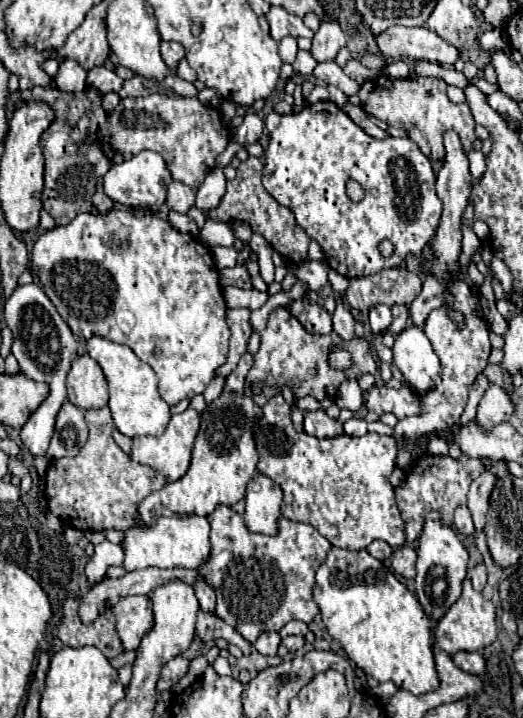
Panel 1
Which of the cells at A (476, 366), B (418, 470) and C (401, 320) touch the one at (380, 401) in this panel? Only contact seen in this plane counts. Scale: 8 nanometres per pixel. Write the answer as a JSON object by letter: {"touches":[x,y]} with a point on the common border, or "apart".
{"A":{"touches":[410,415]},"B":"apart","C":"apart"}

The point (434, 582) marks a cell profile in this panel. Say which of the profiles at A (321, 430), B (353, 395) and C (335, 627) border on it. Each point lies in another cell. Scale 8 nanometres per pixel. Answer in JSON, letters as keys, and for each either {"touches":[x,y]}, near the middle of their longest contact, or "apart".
{"A":"apart","B":"apart","C":{"touches":[422,607]}}

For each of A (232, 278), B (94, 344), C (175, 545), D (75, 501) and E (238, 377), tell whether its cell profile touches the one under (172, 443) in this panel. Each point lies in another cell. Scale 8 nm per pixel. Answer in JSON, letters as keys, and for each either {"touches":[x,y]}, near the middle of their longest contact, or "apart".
{"A":"apart","B":{"touches":[155,435]},"C":"apart","D":{"touches":[149,467]},"E":"apart"}

